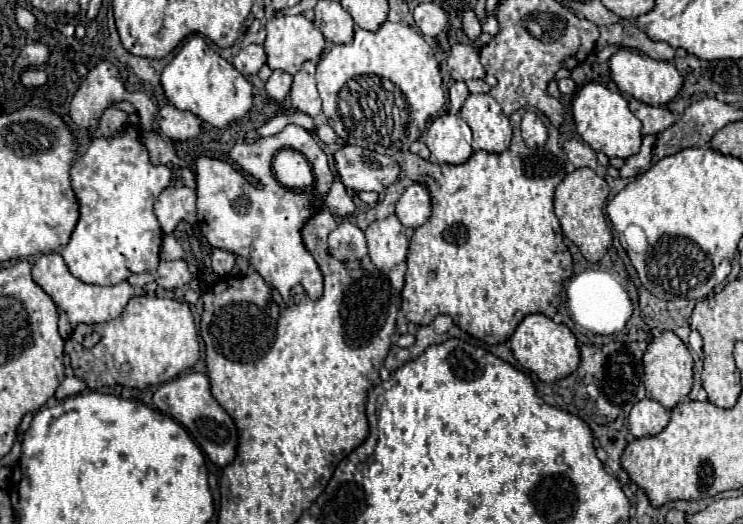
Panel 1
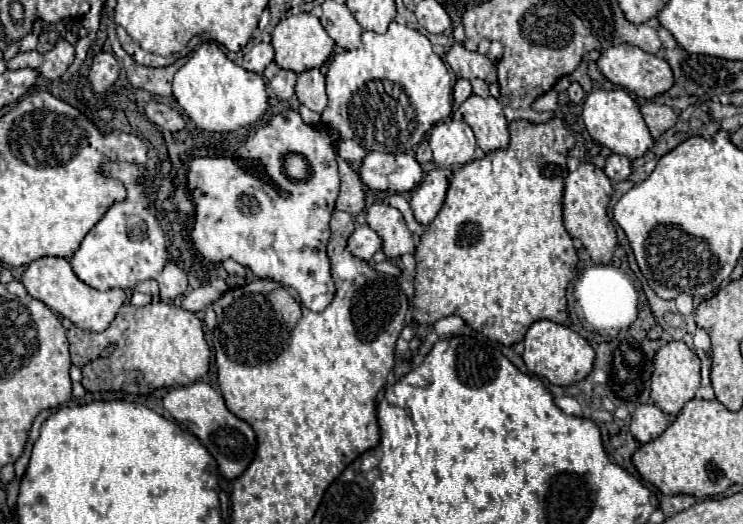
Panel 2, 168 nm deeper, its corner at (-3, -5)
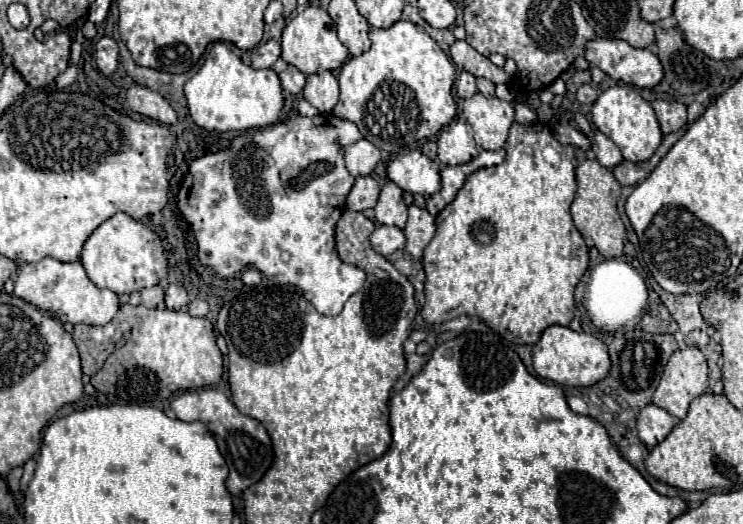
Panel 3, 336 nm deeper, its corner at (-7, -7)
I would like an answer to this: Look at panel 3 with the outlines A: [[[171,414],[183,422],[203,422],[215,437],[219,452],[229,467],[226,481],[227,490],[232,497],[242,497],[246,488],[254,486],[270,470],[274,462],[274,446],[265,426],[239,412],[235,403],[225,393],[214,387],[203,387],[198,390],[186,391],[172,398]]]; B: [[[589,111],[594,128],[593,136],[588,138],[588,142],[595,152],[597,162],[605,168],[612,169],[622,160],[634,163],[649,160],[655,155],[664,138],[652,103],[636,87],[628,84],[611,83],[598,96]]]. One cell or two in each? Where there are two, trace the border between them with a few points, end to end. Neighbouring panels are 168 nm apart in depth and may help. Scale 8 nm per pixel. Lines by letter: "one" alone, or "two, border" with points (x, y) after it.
A: one
B: two, border (593, 128), (602, 131), (618, 148), (624, 159)

